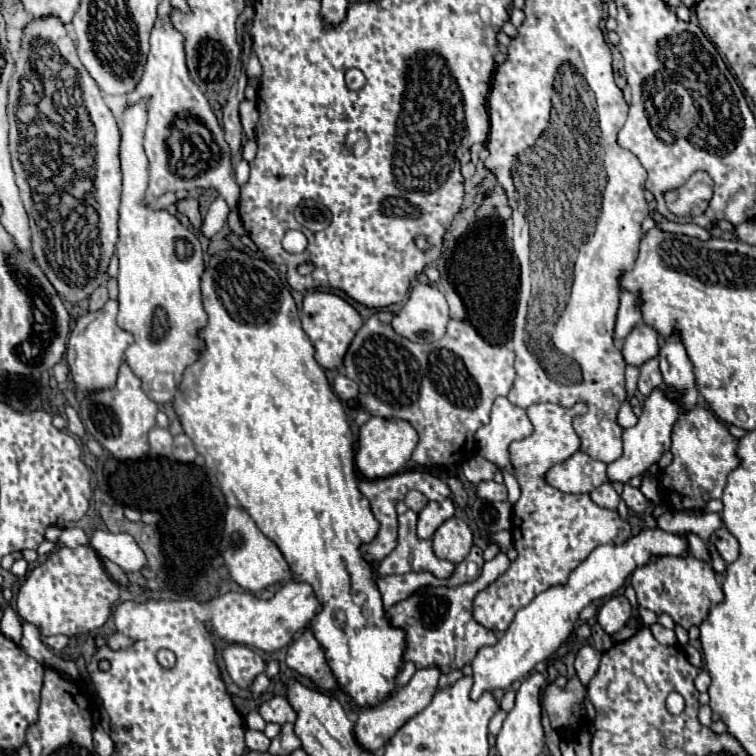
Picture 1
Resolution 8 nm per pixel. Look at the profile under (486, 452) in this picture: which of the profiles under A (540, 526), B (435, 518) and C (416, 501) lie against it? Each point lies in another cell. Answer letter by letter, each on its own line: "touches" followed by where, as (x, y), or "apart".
A: touches (519, 440)
B: apart
C: apart

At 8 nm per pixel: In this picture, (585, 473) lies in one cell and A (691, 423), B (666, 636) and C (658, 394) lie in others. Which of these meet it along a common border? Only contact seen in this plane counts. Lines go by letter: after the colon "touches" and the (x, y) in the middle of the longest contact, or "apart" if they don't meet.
A: apart
B: apart
C: touches (607, 474)

